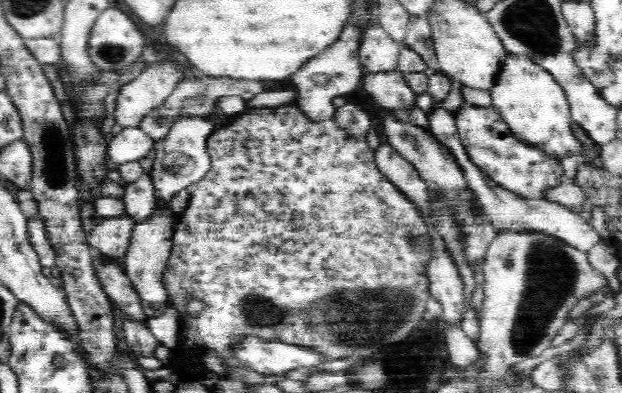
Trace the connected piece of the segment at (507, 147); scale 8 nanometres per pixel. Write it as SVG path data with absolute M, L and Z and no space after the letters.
M466 104L455 119L459 138L472 161L476 161L502 187L525 197L541 197L539 192L543 188L554 187L557 178L563 174L560 162L547 158L543 151L518 143L492 107L476 108Z

